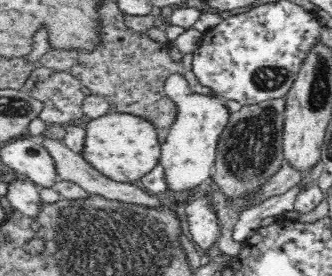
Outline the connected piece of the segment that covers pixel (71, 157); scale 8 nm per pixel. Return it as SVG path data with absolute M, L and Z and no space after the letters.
M45 137L41 142L54 160L55 172L57 173L58 179L74 182L83 188L83 190L86 190L93 195L99 194L111 200L121 200L133 204L142 204L143 206L162 206L161 202L157 199L157 196L150 194L145 189L138 188L131 183L117 182L107 178L107 176L101 174L99 170L93 168L91 163L87 162L83 156L73 152L65 143L63 143L63 140Z

